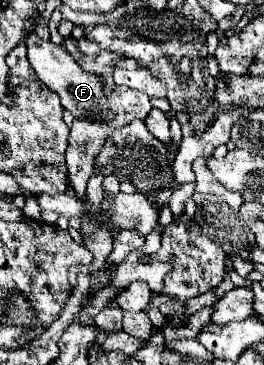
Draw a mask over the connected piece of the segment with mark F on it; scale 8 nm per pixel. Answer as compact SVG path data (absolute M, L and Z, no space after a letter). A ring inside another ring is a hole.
M29 32L25 44L29 64L37 72L39 80L59 94L65 110L69 110L75 118L95 118L101 120L103 124L109 124L113 120L113 112L109 110L109 98L105 94L105 78L101 74L87 72L75 58L71 58L65 52L63 46L57 46L51 40L41 40L35 32Z

